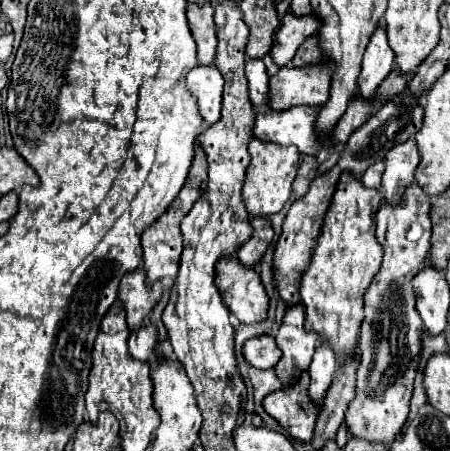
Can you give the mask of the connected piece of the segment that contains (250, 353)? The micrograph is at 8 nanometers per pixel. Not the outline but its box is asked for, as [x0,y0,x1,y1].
[243,336,281,368]

